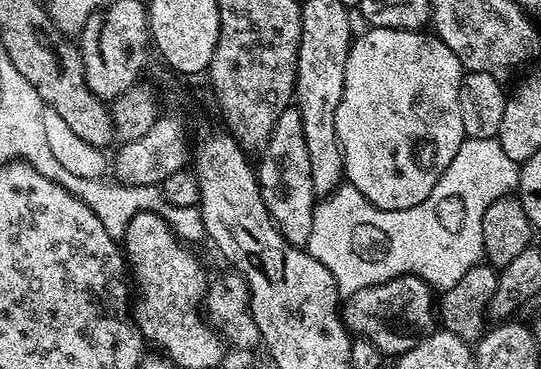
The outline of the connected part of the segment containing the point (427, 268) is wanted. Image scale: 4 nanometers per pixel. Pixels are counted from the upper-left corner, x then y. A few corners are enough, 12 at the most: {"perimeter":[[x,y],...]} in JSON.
{"perimeter":[[466,138],[431,196],[316,203],[309,255],[338,295],[404,274],[437,292],[482,261],[483,212],[517,189],[496,138]]}

